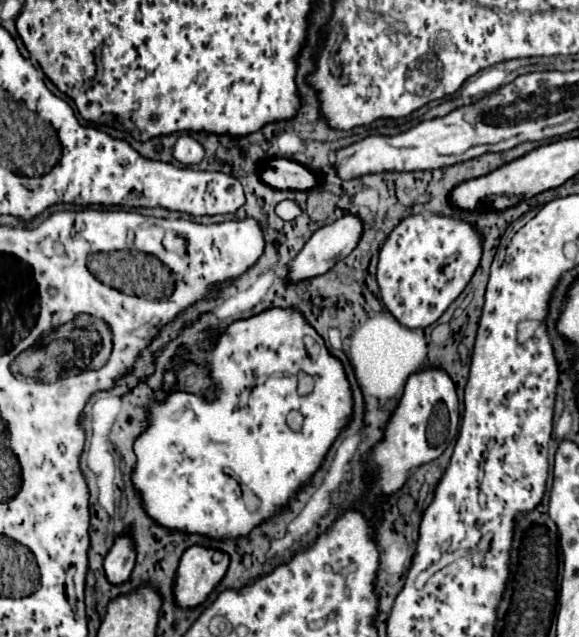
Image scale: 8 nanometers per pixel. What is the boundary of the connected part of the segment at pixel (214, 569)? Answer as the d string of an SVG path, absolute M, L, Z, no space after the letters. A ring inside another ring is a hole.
M190 547L184 551L174 583L174 599L178 607L194 609L218 587L226 575L230 557L226 553L218 553L216 561L214 553L216 551L204 547Z

